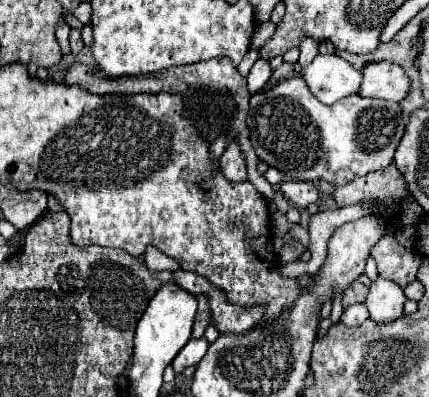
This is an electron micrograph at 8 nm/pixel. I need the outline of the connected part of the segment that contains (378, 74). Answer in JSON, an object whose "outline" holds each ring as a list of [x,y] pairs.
{"outline":[[[372,62],[362,68],[360,96],[400,102],[408,94],[408,76],[398,64]]]}

